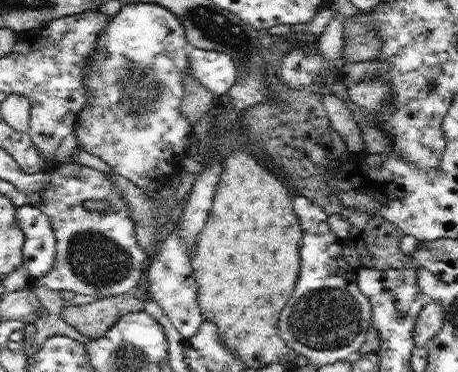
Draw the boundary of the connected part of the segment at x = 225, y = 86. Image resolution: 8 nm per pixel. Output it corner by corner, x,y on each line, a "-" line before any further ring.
195,48
189,60
189,70
206,86
215,100
220,103
226,99
226,93
234,85
238,74
234,57
222,51

